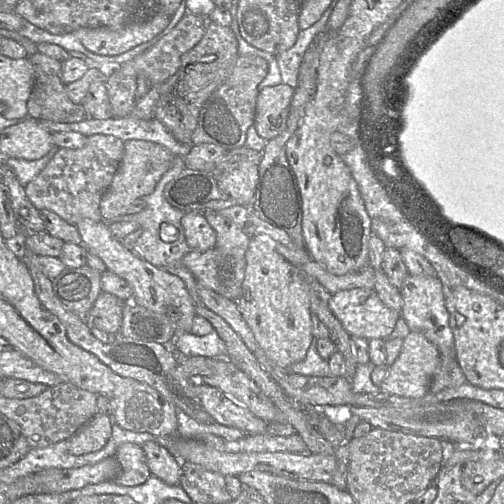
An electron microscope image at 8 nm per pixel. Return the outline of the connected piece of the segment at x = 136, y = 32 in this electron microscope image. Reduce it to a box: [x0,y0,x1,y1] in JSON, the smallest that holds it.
[73,14,171,56]

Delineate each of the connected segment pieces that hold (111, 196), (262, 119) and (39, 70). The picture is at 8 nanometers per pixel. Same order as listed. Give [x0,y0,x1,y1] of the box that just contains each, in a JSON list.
[[100,140,176,221],[254,83,295,140],[27,52,88,123]]

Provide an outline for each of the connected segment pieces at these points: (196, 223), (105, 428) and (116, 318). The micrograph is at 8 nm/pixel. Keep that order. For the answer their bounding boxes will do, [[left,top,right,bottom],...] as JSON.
[[181,212,217,251],[69,415,112,455],[87,292,126,334]]

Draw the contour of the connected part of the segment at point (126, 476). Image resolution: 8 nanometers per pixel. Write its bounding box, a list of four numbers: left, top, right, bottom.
[113,443,151,486]

